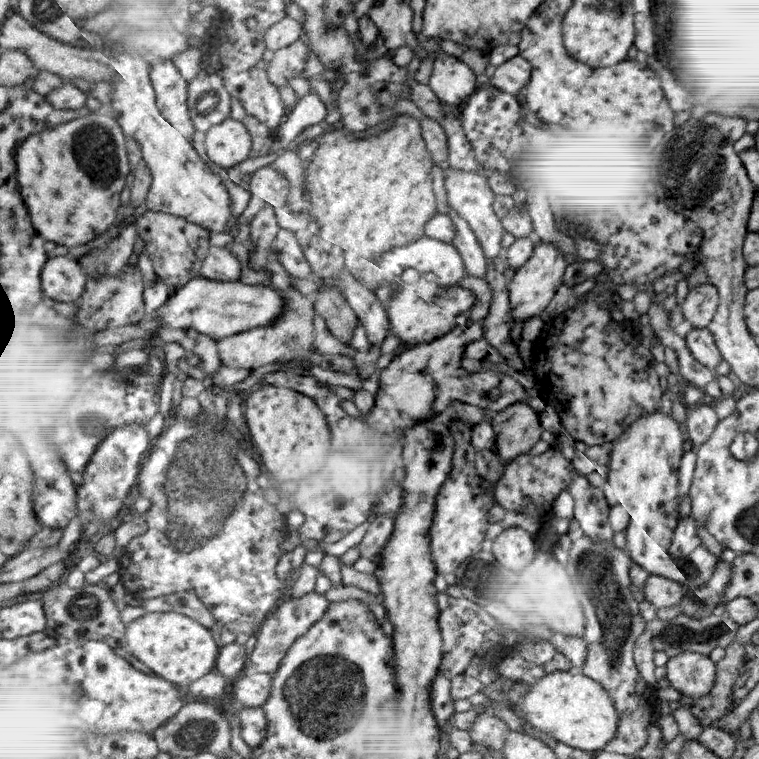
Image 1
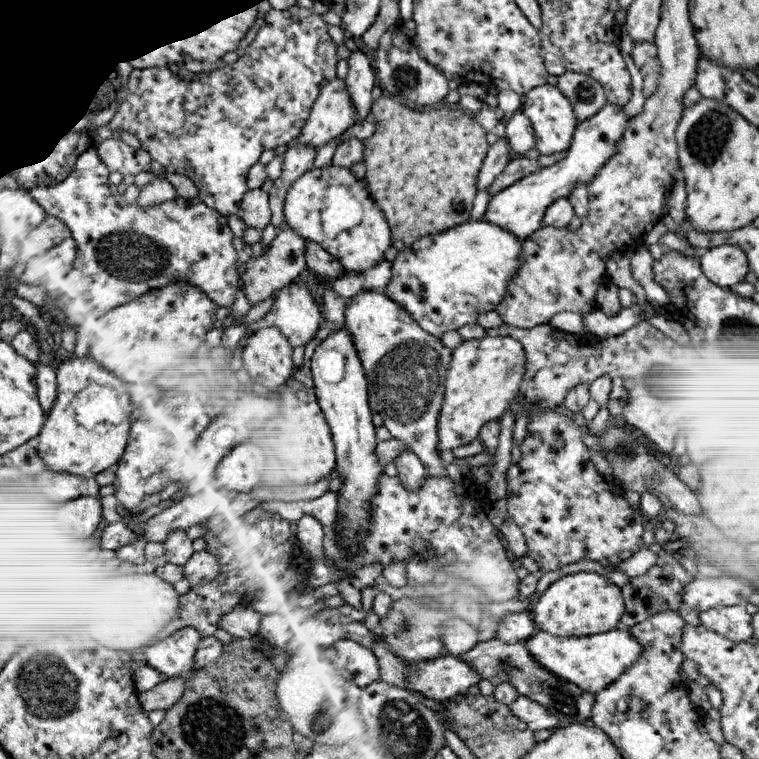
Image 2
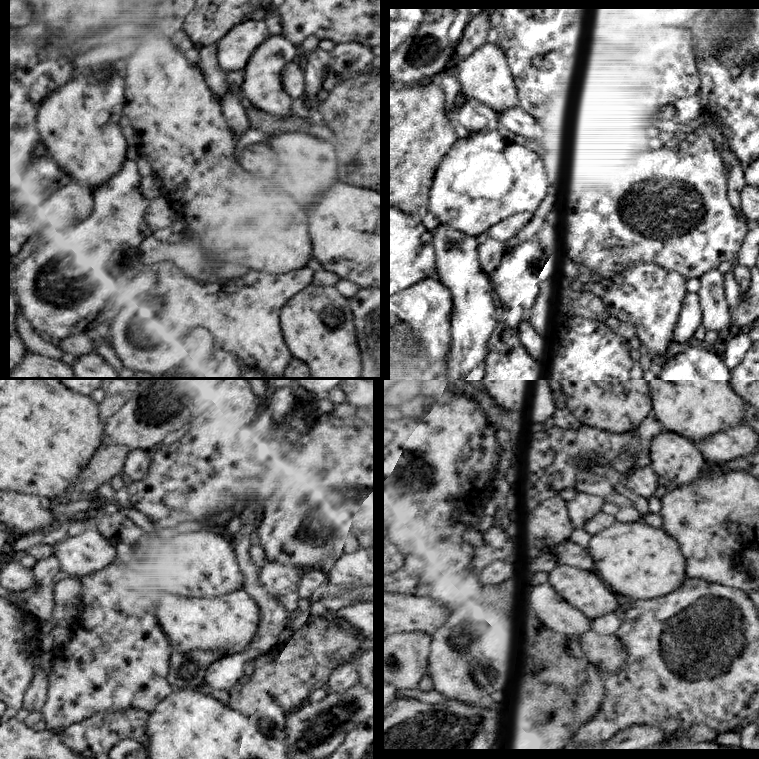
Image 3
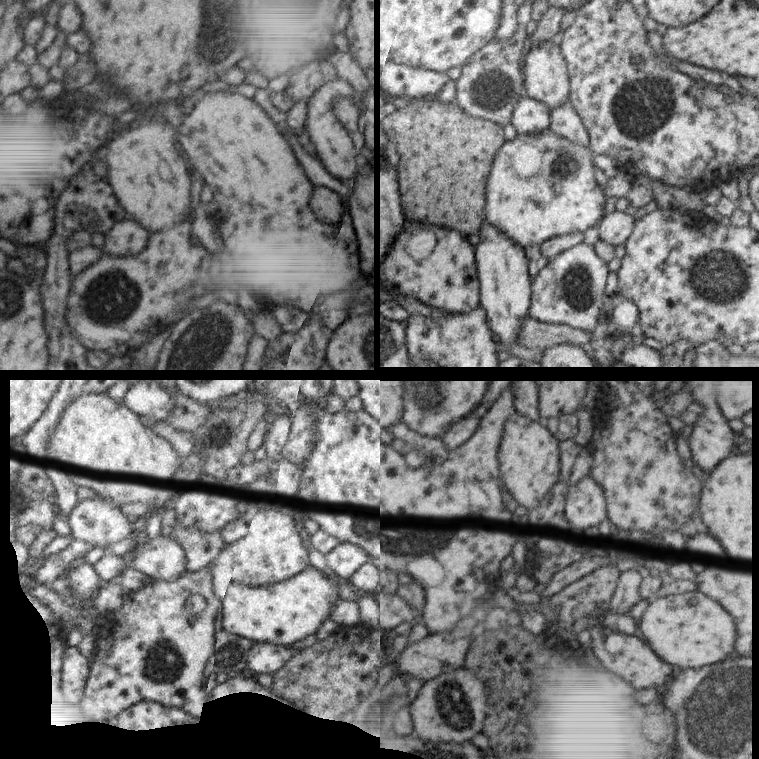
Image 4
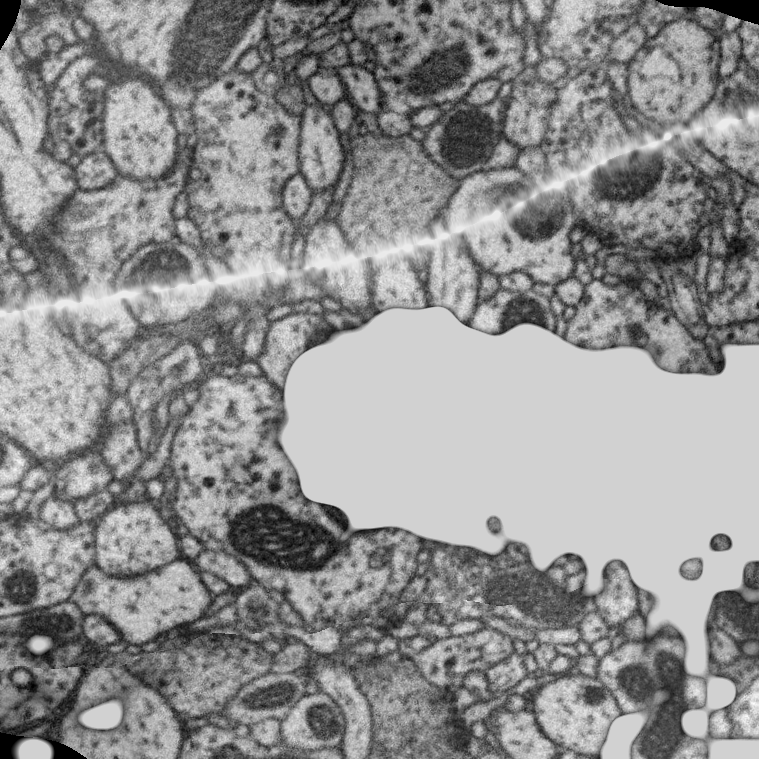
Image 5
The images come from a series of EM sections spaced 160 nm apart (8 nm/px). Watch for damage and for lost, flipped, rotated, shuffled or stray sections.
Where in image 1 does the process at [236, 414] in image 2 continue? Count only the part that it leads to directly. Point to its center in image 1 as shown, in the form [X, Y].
[600, 573]

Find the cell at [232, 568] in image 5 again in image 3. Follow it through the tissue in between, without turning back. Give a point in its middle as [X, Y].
[282, 579]

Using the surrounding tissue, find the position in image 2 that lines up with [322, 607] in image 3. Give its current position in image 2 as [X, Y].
[459, 670]

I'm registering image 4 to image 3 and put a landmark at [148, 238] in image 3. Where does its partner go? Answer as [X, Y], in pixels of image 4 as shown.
[196, 273]

